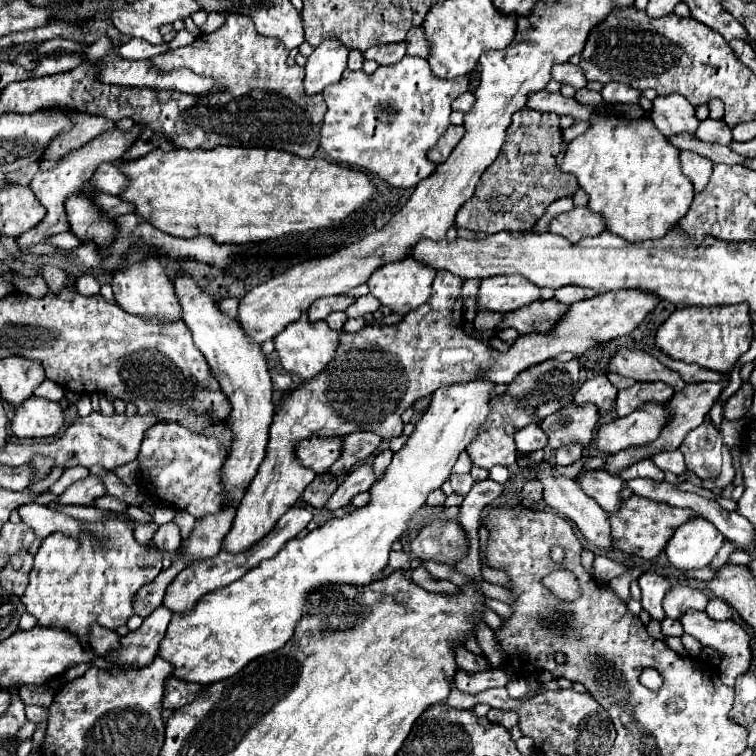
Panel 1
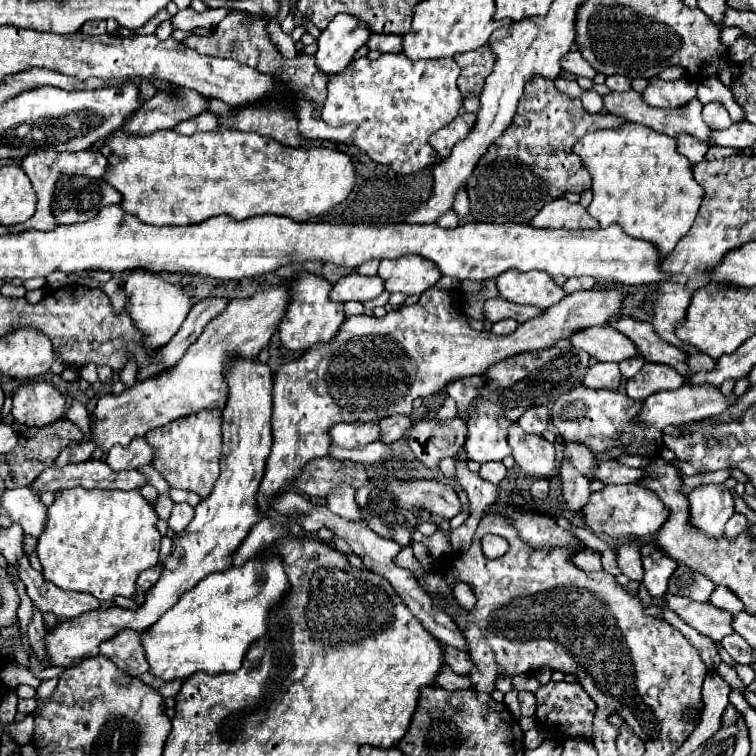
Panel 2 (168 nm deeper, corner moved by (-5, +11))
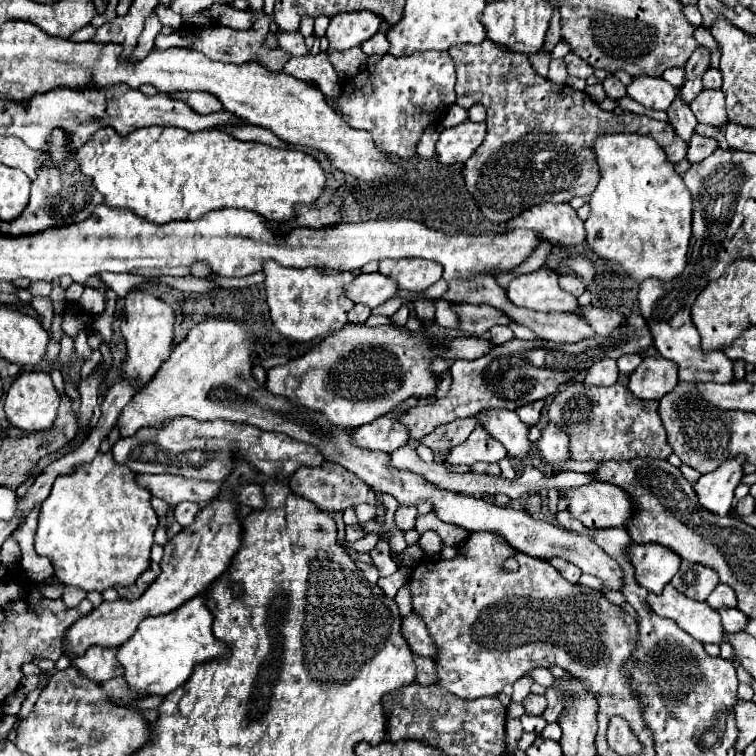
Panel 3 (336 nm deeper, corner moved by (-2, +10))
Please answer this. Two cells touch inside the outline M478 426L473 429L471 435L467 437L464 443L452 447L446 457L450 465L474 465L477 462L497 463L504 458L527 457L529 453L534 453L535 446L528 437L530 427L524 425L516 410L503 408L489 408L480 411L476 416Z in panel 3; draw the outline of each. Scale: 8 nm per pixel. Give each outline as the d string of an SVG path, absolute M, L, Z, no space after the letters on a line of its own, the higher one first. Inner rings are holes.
M489 408L480 411L476 419L478 426L504 446L512 460L515 460L514 457L527 457L531 449L534 453L534 443L528 437L530 427L524 425L516 410Z
M476 426L464 443L452 447L446 457L450 465L474 465L477 462L497 463L508 458L504 446L483 427Z

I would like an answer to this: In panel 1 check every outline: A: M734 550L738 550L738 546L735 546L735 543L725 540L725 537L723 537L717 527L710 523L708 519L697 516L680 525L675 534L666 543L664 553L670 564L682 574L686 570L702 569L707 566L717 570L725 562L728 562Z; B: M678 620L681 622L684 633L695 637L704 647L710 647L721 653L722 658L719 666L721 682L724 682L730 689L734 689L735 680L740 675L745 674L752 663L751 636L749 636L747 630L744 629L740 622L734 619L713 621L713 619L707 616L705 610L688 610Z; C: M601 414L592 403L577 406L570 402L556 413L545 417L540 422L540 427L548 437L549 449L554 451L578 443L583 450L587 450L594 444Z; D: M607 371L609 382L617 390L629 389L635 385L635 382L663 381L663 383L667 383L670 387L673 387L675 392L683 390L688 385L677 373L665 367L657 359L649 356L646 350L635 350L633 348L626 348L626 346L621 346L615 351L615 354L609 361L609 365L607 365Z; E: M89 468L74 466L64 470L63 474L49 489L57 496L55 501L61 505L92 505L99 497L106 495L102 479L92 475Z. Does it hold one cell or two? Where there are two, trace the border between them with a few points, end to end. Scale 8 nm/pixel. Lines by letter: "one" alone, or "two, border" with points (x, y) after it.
A: two, border (726, 540), (717, 553), (708, 565)
B: one
C: one
D: two, border (608, 373), (617, 372), (624, 376), (629, 376), (636, 381)
E: two, border (90, 474), (73, 482), (57, 496)

